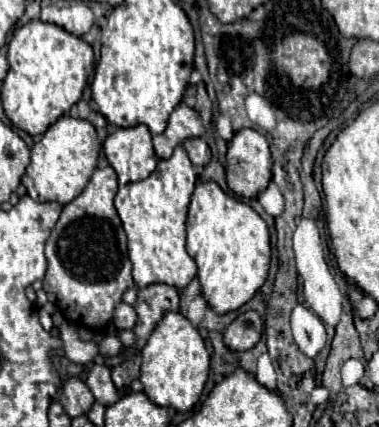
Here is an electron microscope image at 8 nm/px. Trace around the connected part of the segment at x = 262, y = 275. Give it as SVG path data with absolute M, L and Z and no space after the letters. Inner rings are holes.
M216 182L198 184L188 210L186 252L198 264L202 296L216 314L238 310L266 282L270 234L266 222L244 202L228 196Z

